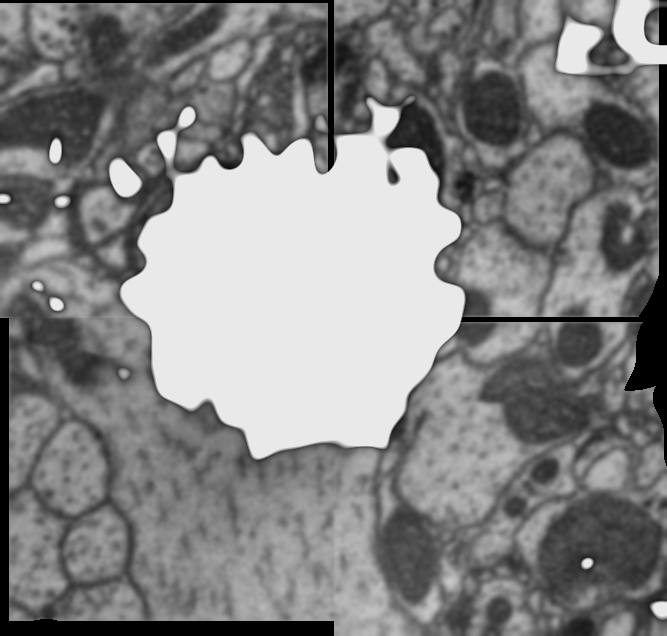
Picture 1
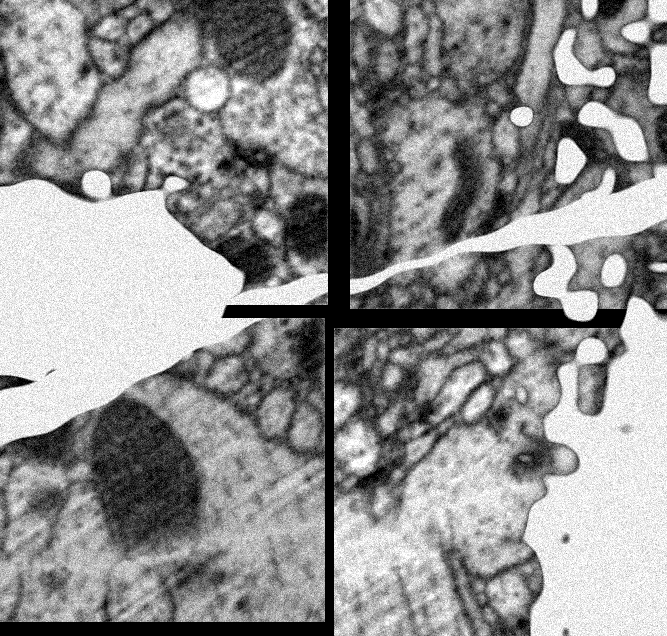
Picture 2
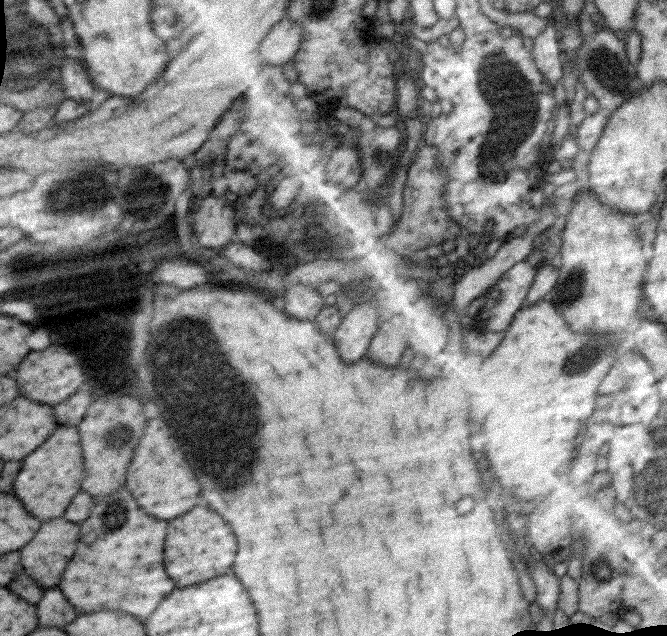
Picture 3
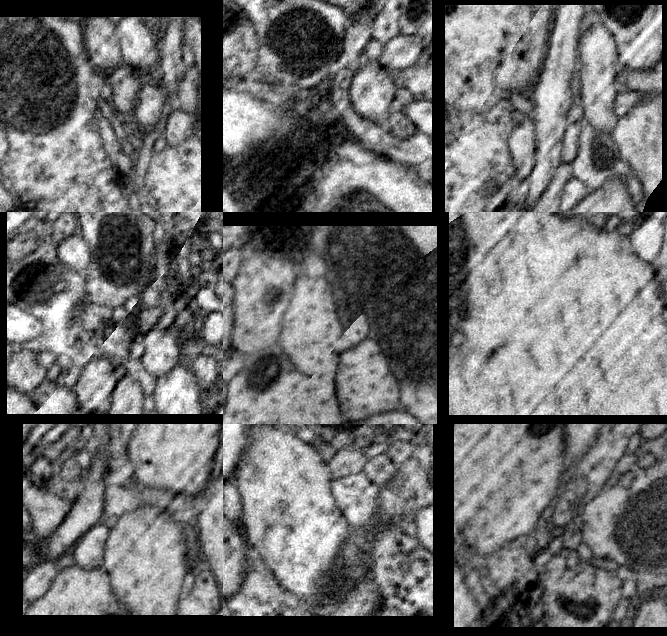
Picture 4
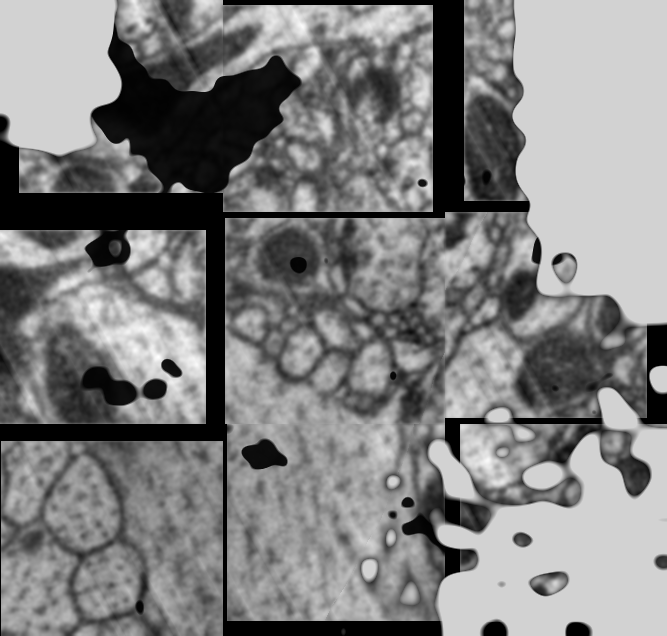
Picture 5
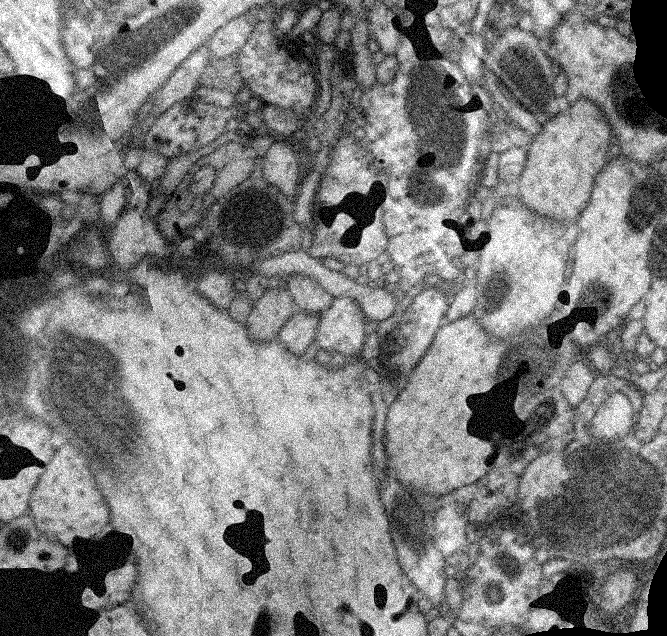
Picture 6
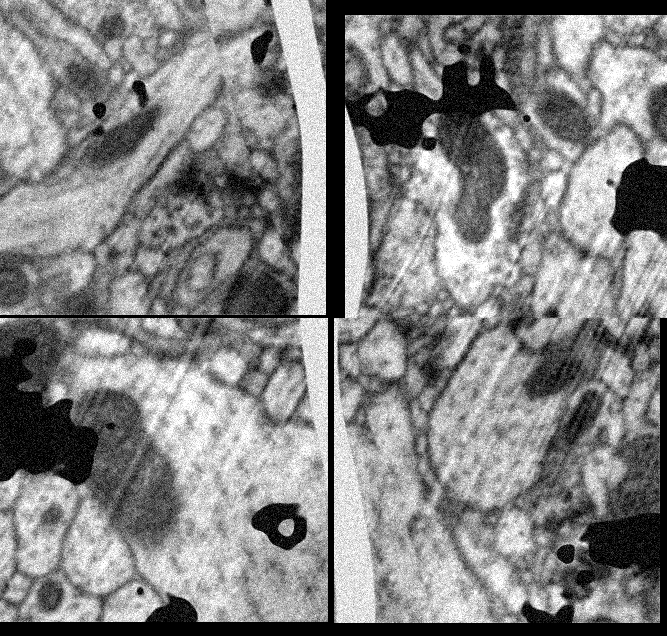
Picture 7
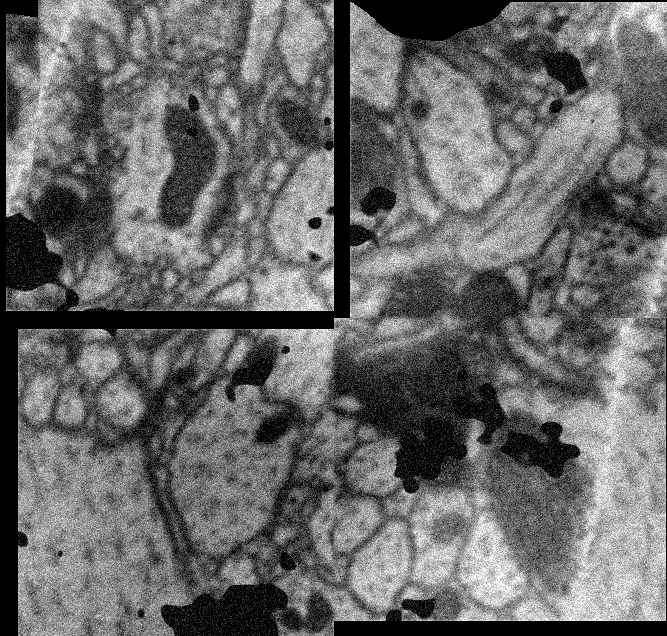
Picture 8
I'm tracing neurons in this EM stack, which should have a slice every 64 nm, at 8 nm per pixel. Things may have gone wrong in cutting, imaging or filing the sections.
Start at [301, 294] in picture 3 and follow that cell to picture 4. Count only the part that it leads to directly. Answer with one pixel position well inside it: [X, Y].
[24, 372]

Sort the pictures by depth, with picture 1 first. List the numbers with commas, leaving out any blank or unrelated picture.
1, 5, 6, 7, 3, 8, 2, 4

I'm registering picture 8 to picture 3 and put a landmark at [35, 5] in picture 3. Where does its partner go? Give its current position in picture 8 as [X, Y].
[372, 116]

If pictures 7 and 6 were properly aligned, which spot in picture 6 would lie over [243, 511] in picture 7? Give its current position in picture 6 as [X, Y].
[218, 439]

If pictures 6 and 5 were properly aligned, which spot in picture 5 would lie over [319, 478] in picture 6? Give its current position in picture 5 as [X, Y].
[341, 504]

